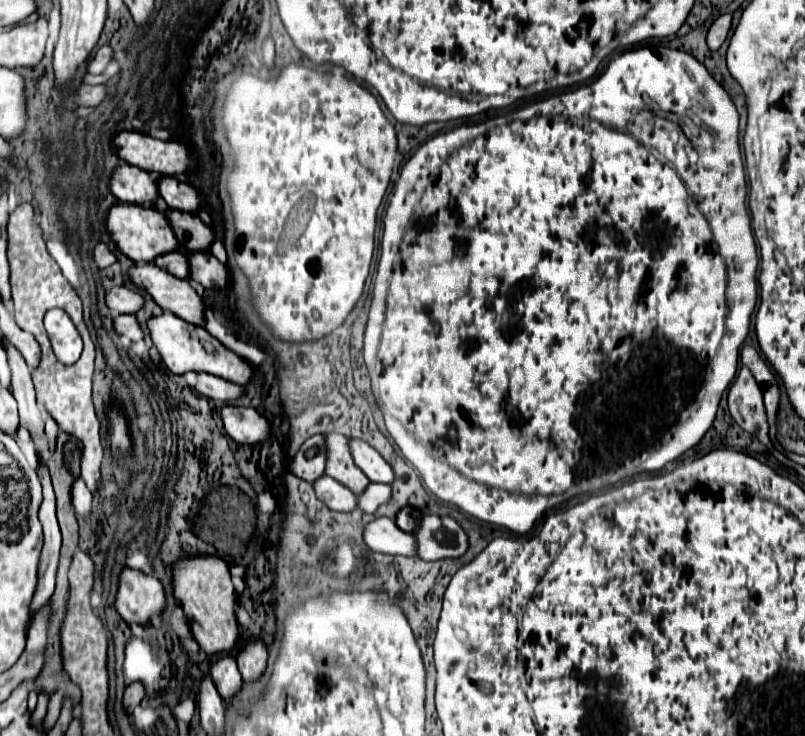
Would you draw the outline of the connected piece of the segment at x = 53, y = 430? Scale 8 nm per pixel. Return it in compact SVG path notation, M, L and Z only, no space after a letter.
M46 413L45 435L49 440L49 449L50 453L52 453L55 449L55 442L58 435L58 427L54 425L54 419L50 419L50 417L48 417L48 413Z

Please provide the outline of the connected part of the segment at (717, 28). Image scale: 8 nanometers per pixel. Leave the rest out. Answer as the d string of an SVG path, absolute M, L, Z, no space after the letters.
M730 13L720 15L720 17L712 23L712 27L710 27L710 31L708 31L708 47L710 47L710 51L720 49L720 45L726 41L730 29L732 29L732 15L730 15Z

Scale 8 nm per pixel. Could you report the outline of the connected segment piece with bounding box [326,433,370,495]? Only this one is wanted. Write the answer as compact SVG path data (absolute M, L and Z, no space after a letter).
M328 433L326 447L328 447L326 475L340 481L348 489L352 489L356 495L364 493L366 485L370 485L370 479L364 477L362 469L354 465L354 459L350 457L350 439L338 433Z

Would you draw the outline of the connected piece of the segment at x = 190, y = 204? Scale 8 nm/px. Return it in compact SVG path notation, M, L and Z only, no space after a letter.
M162 177L158 181L158 193L166 205L170 205L170 209L182 209L186 213L200 211L198 191L188 183L180 183L176 177Z

